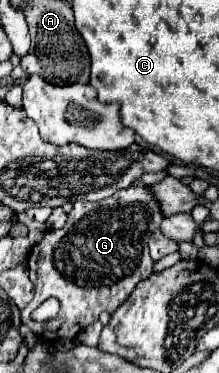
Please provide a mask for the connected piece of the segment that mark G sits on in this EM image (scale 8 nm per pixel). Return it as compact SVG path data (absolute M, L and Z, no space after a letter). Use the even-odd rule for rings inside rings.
M128 187L112 197L106 197L98 203L90 201L76 201L74 209L68 213L68 221L62 229L58 231L46 231L42 241L36 243L28 255L28 269L30 269L30 281L34 283L34 299L28 303L28 307L22 311L22 323L28 325L40 339L74 339L82 329L86 329L90 323L98 321L98 315L102 311L114 313L132 293L132 289L138 285L138 281L146 279L152 275L152 257L148 253L148 239L150 231L158 229L162 223L162 213L160 205L154 199L154 195L148 191L148 187ZM56 297L60 301L60 327L52 333L48 331L50 323L36 323L30 319L30 311L34 311L40 303L46 299Z

